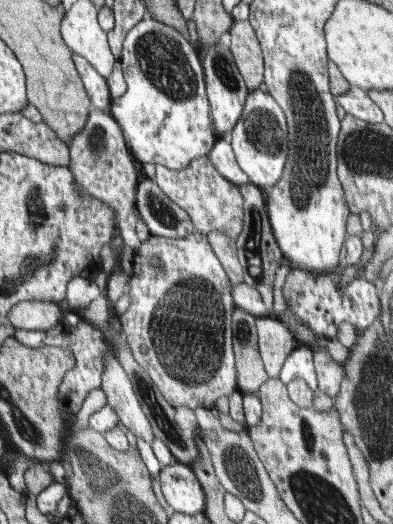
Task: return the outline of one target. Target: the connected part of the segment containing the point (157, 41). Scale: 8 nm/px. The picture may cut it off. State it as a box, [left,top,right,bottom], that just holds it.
[110,16,218,171]

